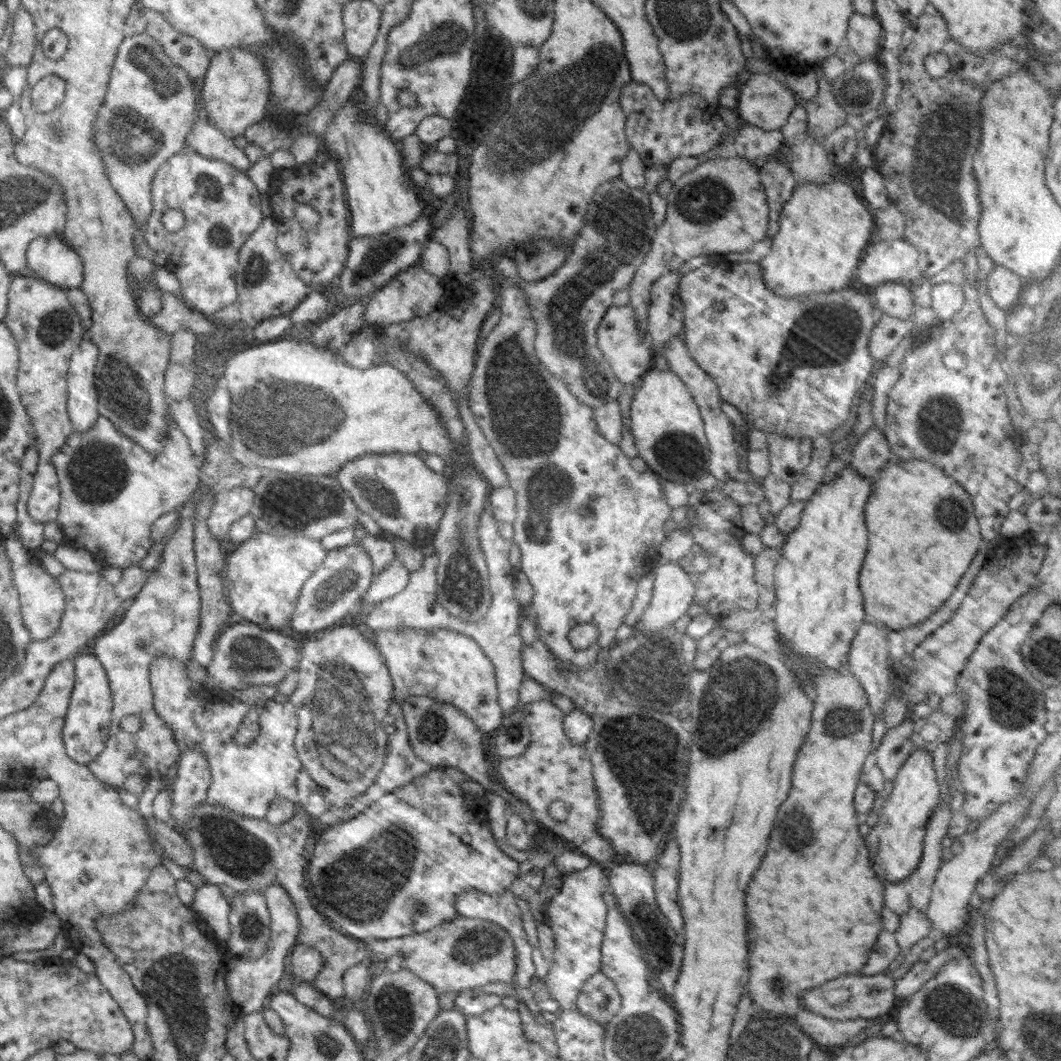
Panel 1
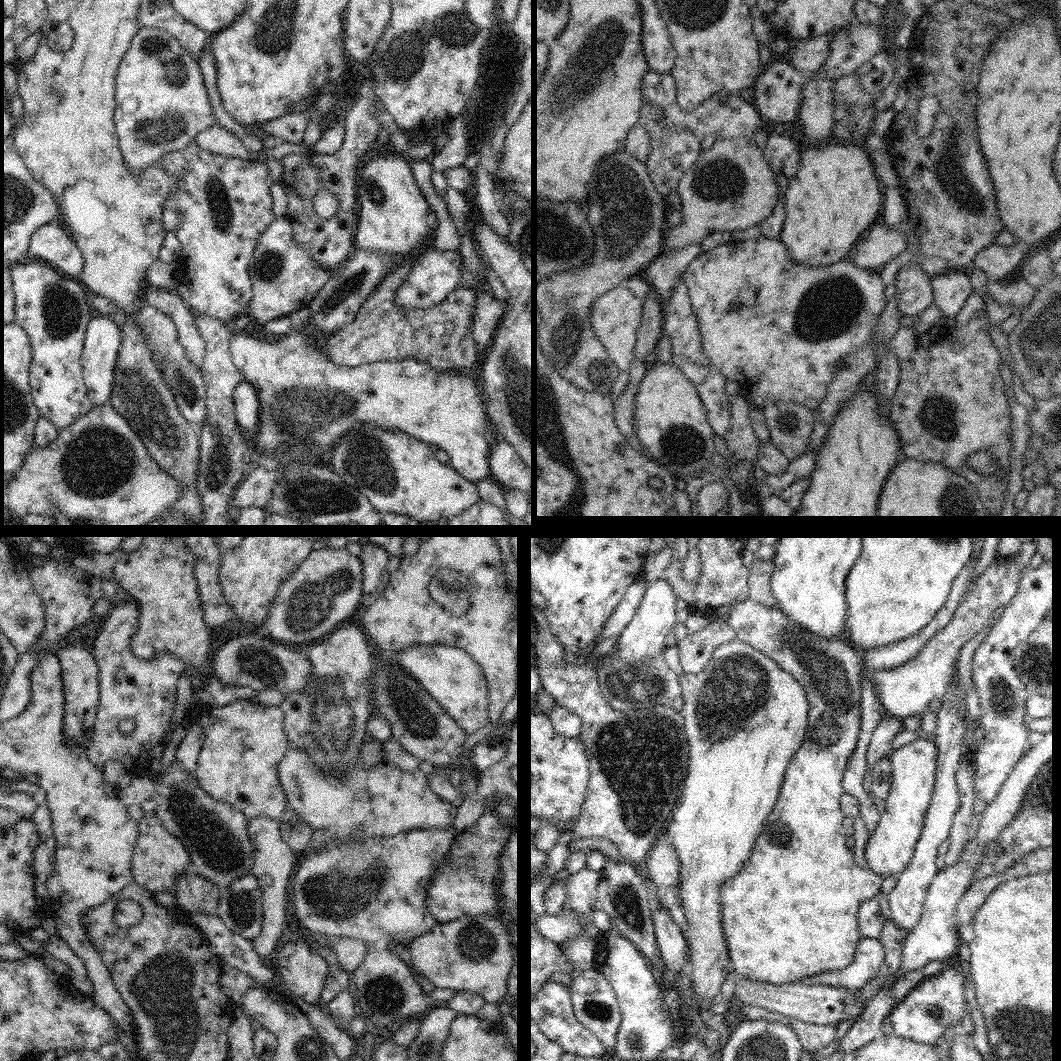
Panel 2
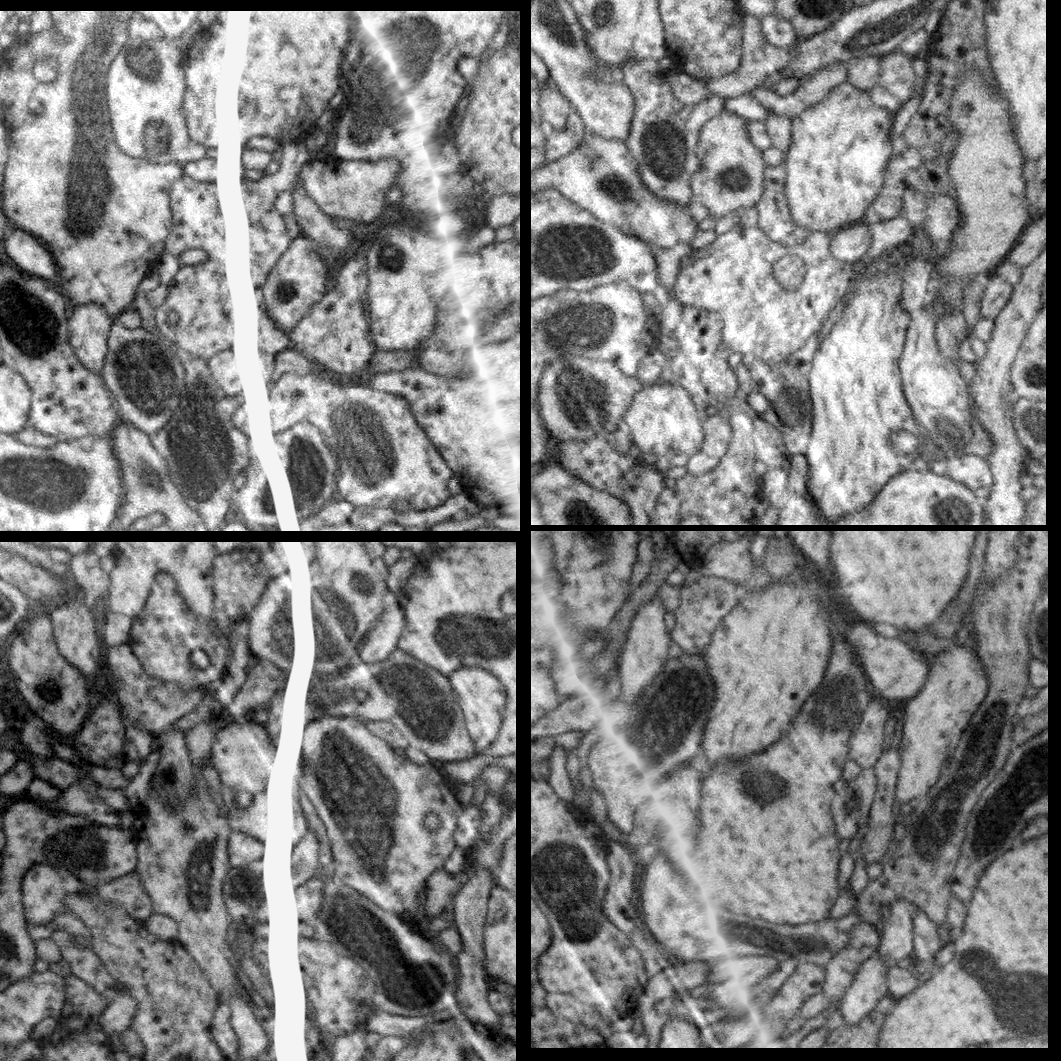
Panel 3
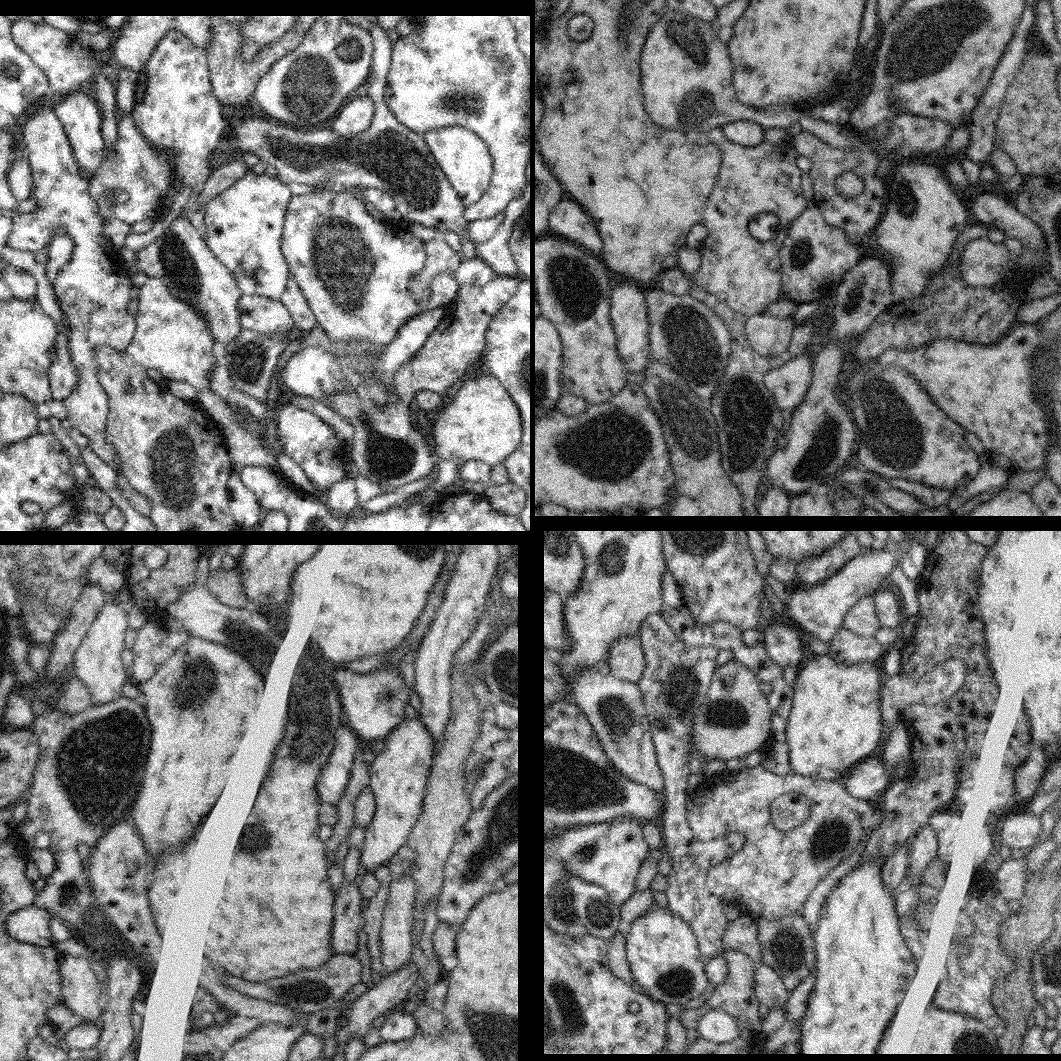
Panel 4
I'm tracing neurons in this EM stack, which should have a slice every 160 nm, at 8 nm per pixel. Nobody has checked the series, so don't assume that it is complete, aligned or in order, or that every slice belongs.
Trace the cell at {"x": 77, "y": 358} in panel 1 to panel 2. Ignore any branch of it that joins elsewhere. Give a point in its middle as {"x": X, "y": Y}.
{"x": 101, "y": 348}

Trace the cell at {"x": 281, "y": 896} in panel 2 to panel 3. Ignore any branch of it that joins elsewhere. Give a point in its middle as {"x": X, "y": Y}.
{"x": 243, "y": 848}

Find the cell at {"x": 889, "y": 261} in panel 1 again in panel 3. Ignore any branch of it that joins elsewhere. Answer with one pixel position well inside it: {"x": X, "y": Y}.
{"x": 850, "y": 244}

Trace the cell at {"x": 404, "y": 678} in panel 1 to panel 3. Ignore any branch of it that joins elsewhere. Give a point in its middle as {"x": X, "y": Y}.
{"x": 482, "y": 697}

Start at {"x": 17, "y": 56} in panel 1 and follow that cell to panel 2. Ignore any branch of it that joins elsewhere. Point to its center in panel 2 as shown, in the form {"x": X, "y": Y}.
{"x": 31, "y": 14}

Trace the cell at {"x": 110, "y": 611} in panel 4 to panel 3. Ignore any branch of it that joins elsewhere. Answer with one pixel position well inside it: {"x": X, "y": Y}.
{"x": 644, "y": 655}

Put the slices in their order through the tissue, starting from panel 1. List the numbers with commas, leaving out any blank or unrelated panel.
1, 2, 4, 3

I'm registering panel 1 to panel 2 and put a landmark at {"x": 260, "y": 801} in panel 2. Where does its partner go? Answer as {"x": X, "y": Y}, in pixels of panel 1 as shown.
{"x": 274, "y": 795}

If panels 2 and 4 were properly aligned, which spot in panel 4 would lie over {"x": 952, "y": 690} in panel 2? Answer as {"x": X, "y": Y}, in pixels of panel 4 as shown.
{"x": 427, "y": 700}

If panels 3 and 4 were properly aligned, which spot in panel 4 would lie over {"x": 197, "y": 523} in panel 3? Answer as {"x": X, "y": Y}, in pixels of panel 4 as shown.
{"x": 739, "y": 485}

